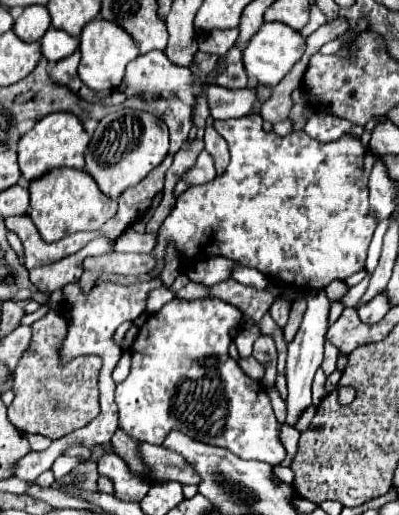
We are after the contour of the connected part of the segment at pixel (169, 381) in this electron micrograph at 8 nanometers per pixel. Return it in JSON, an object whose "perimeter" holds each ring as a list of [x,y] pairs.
{"perimeter":[[[220,299],[170,301],[158,313],[150,315],[132,345],[132,369],[126,381],[116,385],[116,403],[120,409],[120,427],[134,439],[162,445],[170,429],[178,429],[194,439],[230,449],[242,459],[256,459],[280,465],[286,449],[278,439],[278,425],[272,403],[260,381],[250,379],[238,363],[228,355],[232,343],[230,329],[236,327],[242,313]]]}

